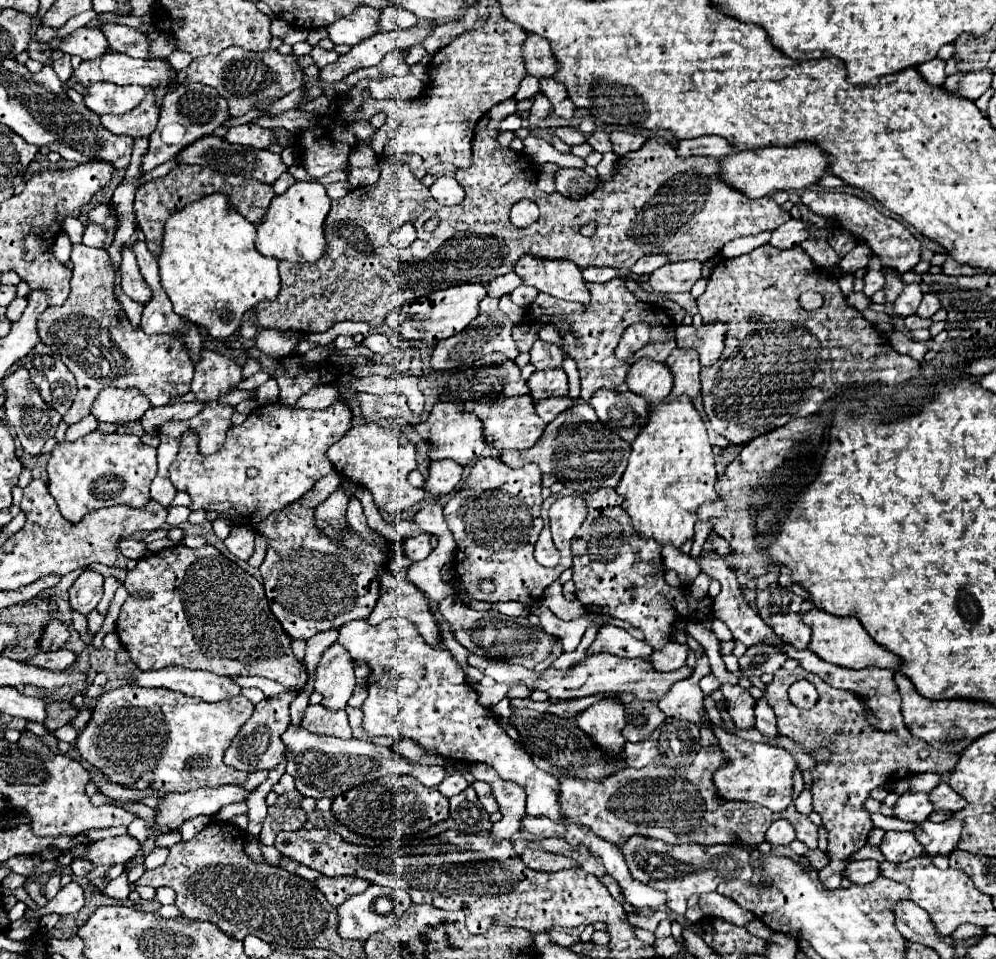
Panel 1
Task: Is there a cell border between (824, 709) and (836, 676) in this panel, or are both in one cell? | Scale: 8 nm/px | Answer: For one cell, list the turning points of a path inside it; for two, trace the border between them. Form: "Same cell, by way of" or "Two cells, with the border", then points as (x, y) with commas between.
Two cells, with the border (799, 666), (809, 673), (815, 673), (822, 681), (836, 689), (855, 691), (862, 697), (867, 697), (868, 721), (882, 731), (896, 731), (899, 736)

